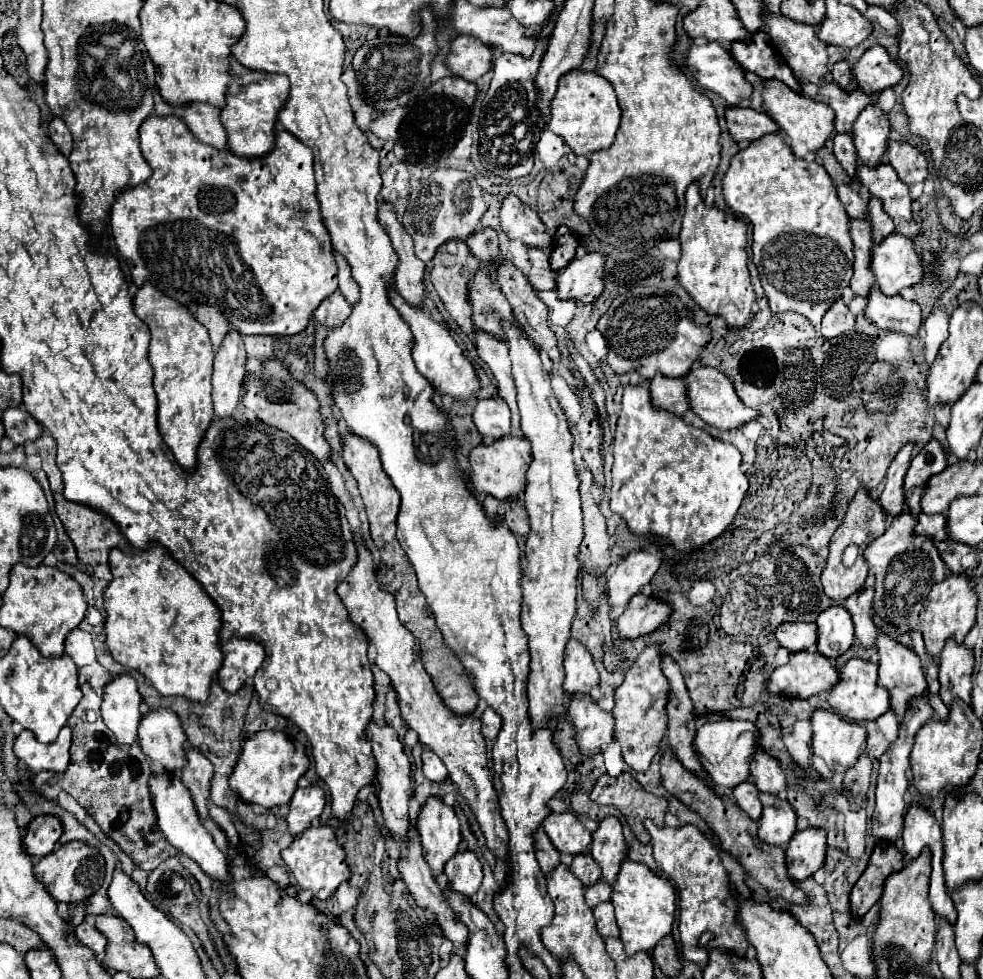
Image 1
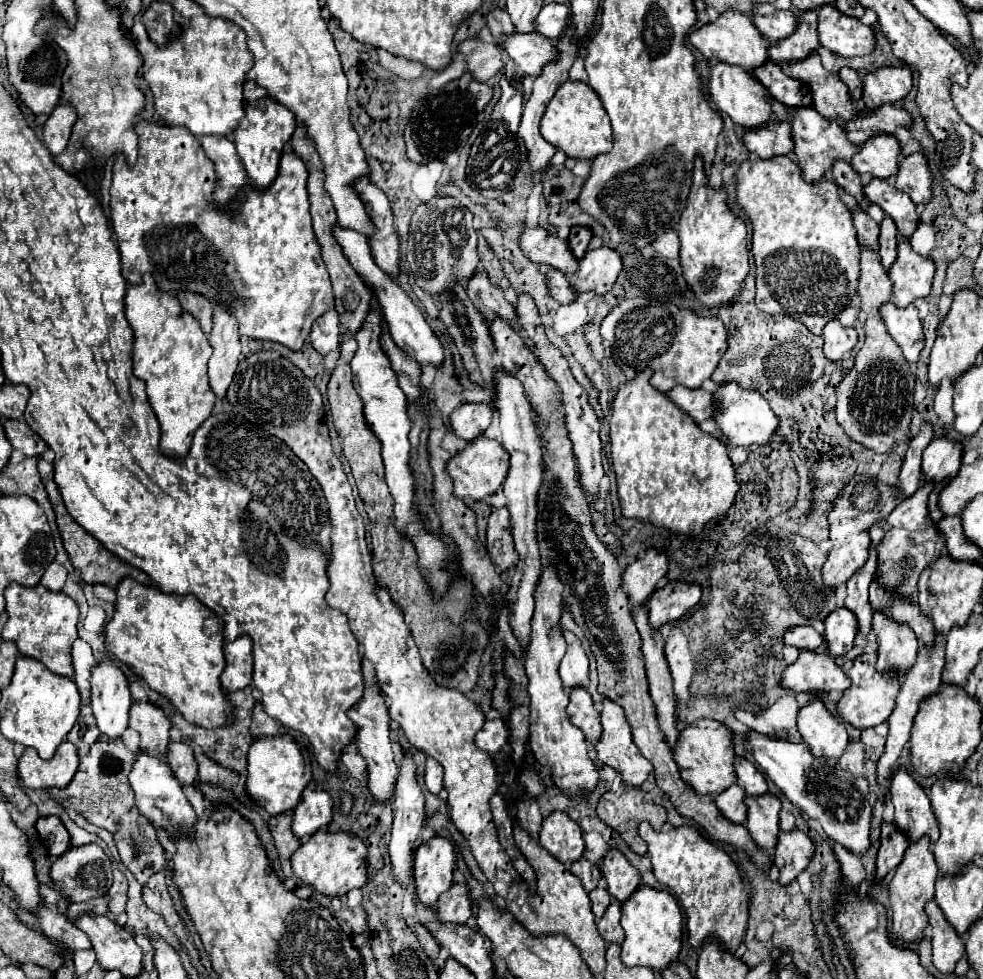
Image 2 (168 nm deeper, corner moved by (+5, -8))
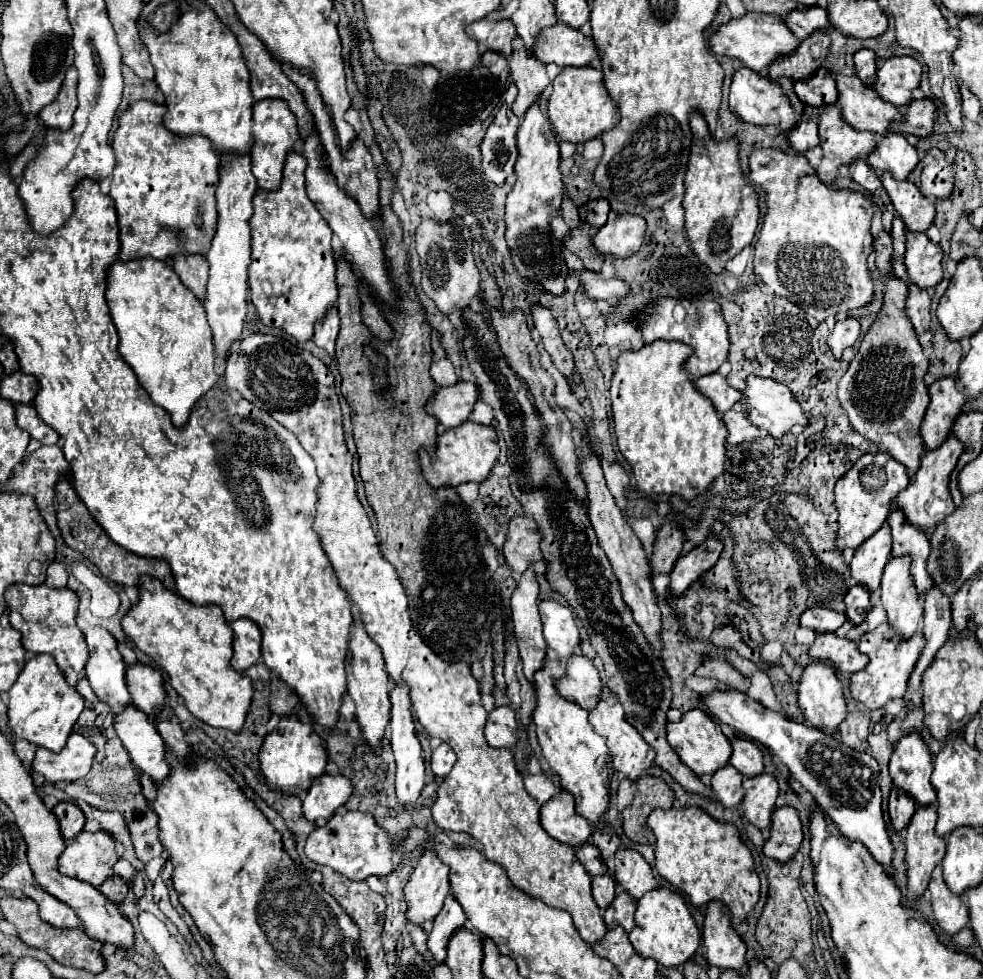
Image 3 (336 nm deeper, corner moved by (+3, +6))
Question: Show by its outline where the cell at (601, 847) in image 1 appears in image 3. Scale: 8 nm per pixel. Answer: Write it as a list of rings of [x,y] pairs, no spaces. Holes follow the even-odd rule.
[[[619,849],[615,853],[615,877],[633,899],[639,899],[647,891],[659,887],[649,863],[639,851],[633,849]]]

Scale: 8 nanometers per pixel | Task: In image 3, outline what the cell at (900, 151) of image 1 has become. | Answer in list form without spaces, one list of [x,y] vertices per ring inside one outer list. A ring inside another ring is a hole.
[[[931,149],[917,165],[915,175],[919,175],[919,191],[925,197],[947,199],[953,193],[955,167],[953,161],[947,161],[945,153]]]

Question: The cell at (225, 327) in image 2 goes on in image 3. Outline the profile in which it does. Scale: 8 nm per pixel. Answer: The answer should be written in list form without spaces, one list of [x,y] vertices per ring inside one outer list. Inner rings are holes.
[[[231,157],[231,163],[219,167],[217,185],[217,231],[207,253],[211,265],[211,275],[207,283],[205,309],[209,327],[213,331],[213,345],[217,353],[227,353],[231,343],[239,339],[243,329],[243,319],[247,313],[247,269],[251,265],[251,227],[249,219],[253,215],[253,195],[257,193],[257,181],[251,173],[249,157]]]

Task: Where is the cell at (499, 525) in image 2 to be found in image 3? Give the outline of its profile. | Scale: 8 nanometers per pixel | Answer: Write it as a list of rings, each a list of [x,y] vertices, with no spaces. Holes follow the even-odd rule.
[[[515,515],[509,521],[509,533],[503,547],[503,555],[513,573],[521,575],[535,563],[547,563],[543,561],[543,553],[539,549],[541,537],[543,535],[539,535],[539,527],[533,519]]]

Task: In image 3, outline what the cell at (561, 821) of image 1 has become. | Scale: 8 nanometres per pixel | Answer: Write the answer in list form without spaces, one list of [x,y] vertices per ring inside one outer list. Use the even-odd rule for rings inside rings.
[[[559,791],[541,807],[541,825],[553,839],[571,847],[581,847],[595,831],[587,819],[577,815],[575,797],[569,791]]]

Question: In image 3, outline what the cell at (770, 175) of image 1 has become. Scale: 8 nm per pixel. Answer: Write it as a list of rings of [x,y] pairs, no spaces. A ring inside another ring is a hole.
[[[759,149],[749,157],[751,183],[767,191],[767,215],[753,253],[755,275],[773,295],[787,297],[817,321],[873,301],[867,257],[873,251],[873,203],[863,193],[835,191],[819,181],[803,155]]]

